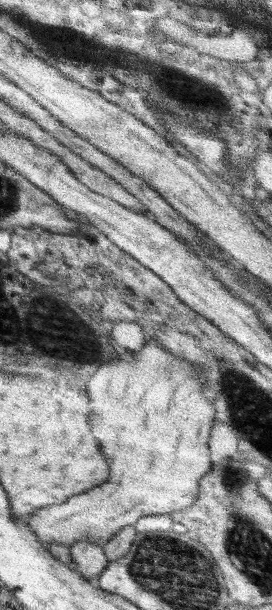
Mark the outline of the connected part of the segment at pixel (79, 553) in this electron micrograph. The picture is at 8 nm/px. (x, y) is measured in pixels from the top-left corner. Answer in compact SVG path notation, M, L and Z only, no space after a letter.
M81 540L72 545L72 554L79 567L79 572L93 582L97 582L97 579L111 564L105 546L99 542Z

